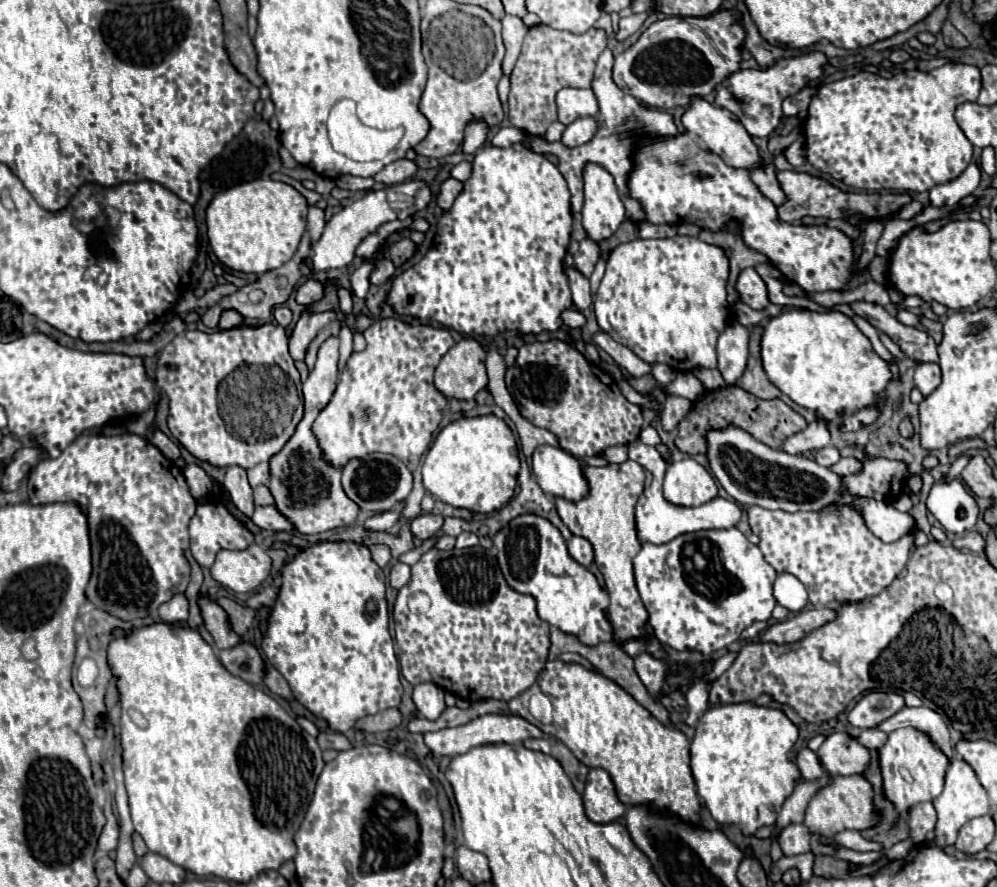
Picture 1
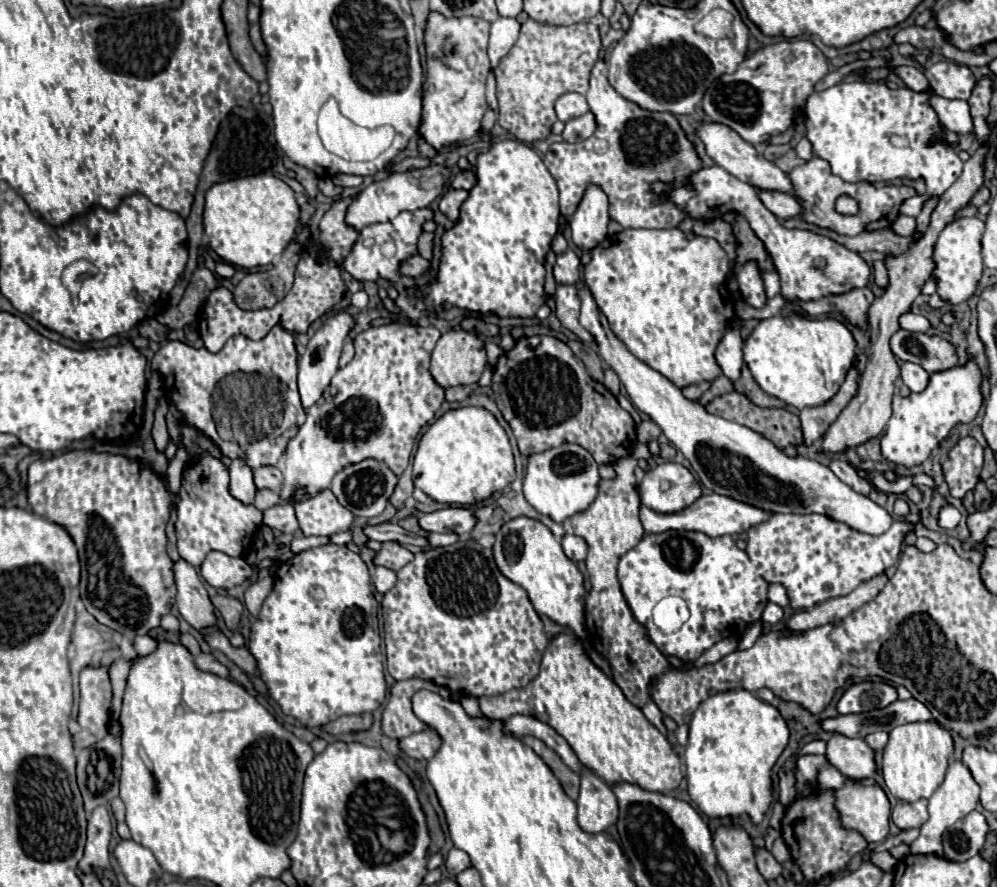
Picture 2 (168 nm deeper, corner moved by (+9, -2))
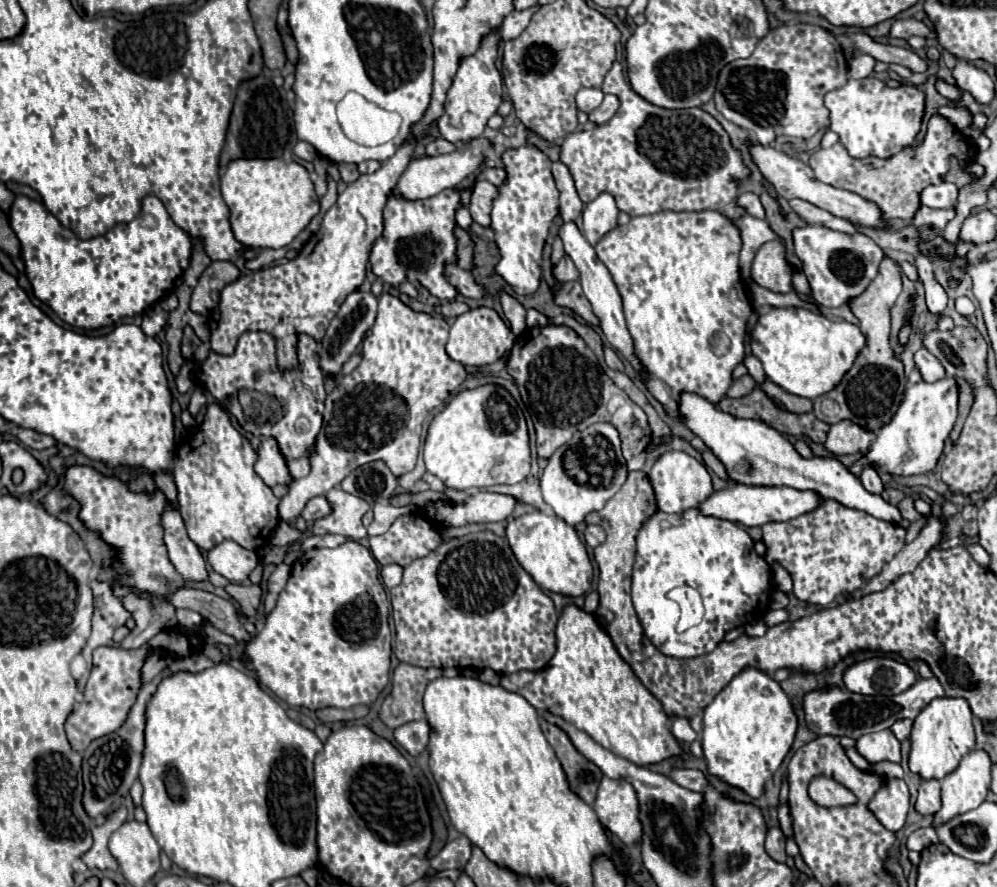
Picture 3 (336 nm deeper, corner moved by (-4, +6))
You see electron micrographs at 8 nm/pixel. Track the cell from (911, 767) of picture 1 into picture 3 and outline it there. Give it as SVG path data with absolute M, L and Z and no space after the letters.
M935 698L921 714L913 720L911 730L911 750L909 750L909 770L923 780L943 780L951 774L959 760L975 748L975 732L971 724L971 710L967 708L965 700L959 698Z

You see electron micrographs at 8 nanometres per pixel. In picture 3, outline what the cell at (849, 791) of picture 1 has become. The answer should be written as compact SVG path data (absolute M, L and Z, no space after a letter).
M887 780L871 798L867 808L891 832L899 832L909 812L909 790L903 780Z

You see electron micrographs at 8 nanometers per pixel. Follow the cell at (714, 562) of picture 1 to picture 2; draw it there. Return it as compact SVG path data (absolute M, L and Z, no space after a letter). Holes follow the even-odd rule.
M660 532L644 536L632 550L628 550L618 564L618 580L622 594L632 610L632 616L646 628L648 638L656 644L656 648L664 656L676 656L684 662L696 660L702 652L706 652L716 642L728 636L742 636L746 628L762 618L762 612L768 604L768 582L756 572L748 554L738 550L736 542L730 536L710 538L702 532ZM666 596L680 596L686 600L690 608L690 620L674 634L662 634L652 624L652 608L658 600Z

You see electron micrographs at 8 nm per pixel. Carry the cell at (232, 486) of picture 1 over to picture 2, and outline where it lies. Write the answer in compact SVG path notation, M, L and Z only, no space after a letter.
M236 458L230 464L230 492L234 498L238 498L244 504L254 502L254 496L256 496L254 474L252 474L252 468L242 458Z

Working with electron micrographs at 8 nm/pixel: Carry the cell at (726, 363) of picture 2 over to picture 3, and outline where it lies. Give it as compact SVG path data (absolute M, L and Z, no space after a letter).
M745 356L743 364L747 366L749 374L755 378L755 382L757 382L757 384L761 384L761 382L765 380L765 376L763 376L763 368L761 368L761 364L759 364L759 360L757 360L755 356Z

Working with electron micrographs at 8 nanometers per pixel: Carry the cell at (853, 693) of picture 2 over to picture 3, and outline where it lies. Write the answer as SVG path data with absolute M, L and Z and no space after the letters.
M869 658L847 668L843 682L849 692L865 696L893 696L915 684L915 672L889 658Z

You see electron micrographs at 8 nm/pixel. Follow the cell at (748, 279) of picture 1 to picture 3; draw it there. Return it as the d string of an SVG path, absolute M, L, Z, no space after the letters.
M771 240L759 248L751 268L753 280L777 294L791 290L791 266L785 260L785 248L779 240Z

